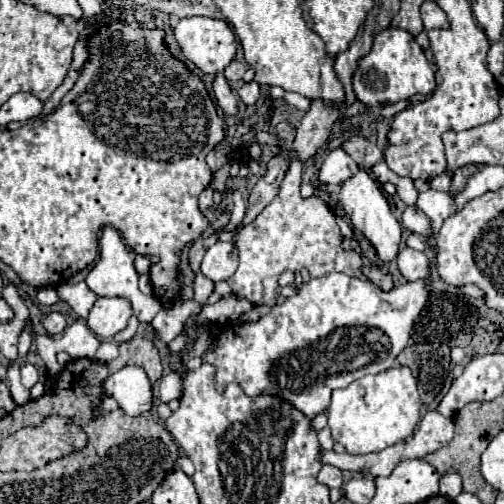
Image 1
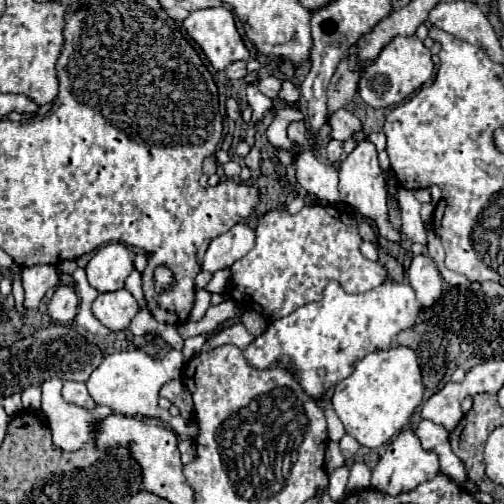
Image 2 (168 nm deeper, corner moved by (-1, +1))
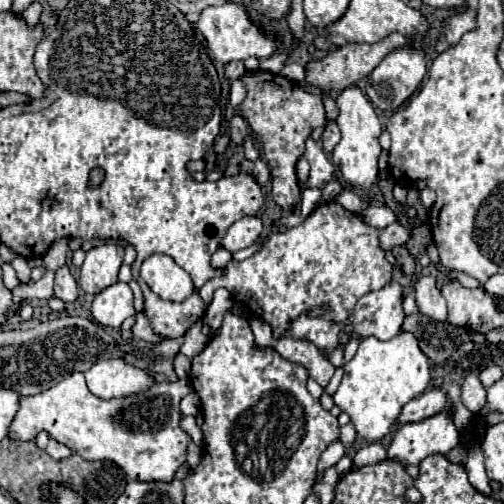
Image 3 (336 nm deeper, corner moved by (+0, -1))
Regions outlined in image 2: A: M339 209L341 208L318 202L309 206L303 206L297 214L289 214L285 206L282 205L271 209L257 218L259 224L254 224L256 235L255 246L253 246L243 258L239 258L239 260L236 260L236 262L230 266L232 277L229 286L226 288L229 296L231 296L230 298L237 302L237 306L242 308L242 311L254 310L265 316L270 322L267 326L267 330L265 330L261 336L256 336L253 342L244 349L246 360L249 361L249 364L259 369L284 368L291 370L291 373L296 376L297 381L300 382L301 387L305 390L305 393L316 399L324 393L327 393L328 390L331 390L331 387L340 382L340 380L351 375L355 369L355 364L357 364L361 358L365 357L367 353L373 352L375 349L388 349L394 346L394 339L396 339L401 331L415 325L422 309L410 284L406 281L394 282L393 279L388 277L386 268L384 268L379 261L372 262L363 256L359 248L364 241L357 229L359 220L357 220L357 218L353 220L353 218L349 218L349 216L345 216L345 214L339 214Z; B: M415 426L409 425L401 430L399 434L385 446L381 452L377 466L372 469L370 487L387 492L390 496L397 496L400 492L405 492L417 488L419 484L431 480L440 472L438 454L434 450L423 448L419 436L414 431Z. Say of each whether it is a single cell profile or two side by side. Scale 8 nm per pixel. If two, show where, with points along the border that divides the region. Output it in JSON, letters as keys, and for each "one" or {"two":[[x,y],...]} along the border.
{"A":{"two":[[388,278],[357,294],[348,293],[332,280],[319,299],[269,321]]},"B":"one"}

